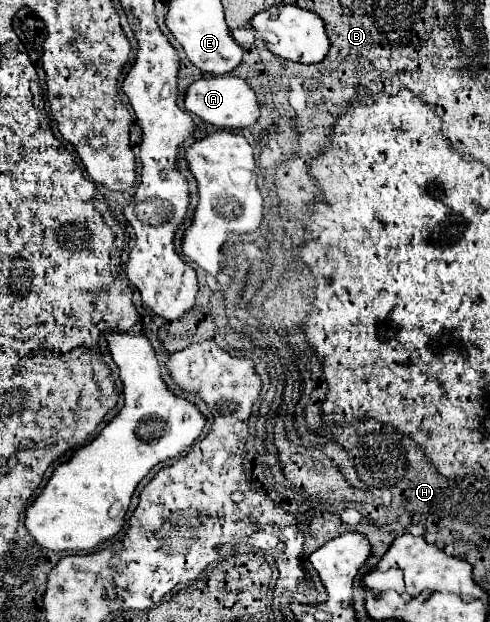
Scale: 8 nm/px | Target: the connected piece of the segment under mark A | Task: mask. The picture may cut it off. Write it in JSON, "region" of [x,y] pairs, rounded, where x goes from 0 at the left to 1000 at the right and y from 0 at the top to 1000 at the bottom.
{"region":[[[451,121],[451,124],[427,124],[398,130],[378,153],[378,175],[406,191],[459,207],[500,207],[524,198],[529,191],[529,162],[516,146],[516,140],[480,121]]]}

